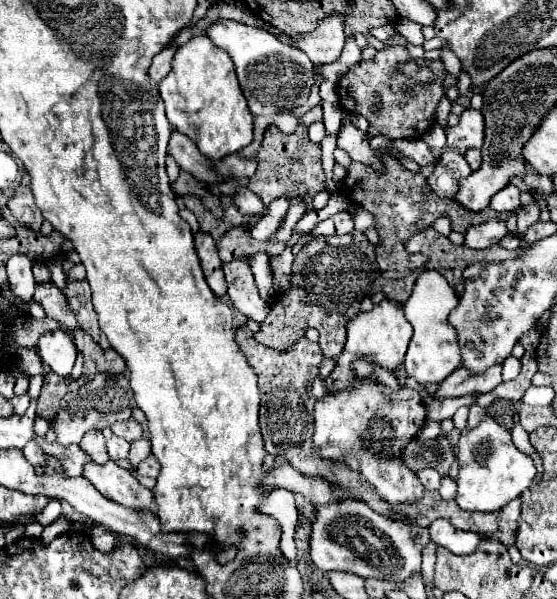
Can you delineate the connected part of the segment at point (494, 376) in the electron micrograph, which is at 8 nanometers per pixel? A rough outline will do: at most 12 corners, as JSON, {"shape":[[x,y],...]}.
{"shape":[[502,366],[470,376],[456,368],[434,398],[490,392],[502,382]]}

